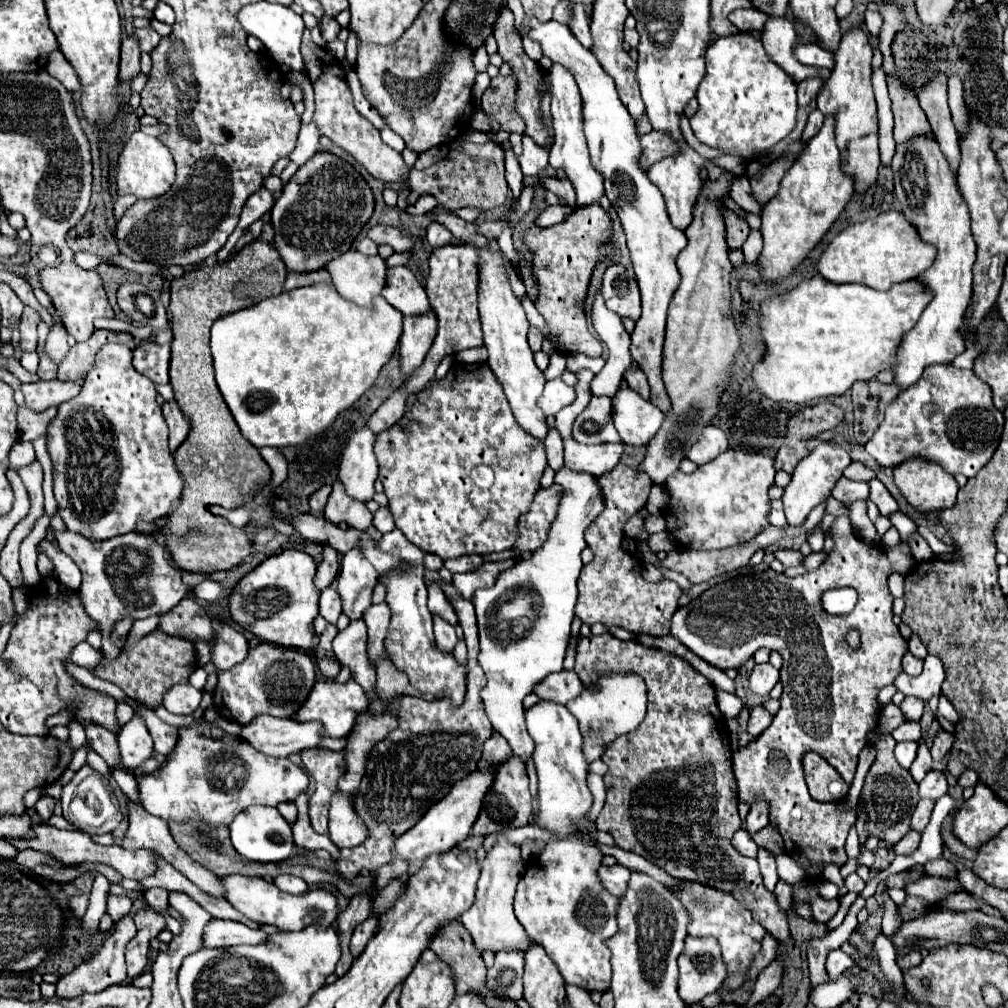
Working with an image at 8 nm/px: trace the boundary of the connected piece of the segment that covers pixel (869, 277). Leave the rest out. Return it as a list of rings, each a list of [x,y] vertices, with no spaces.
[[[890,210],[844,228],[824,250],[818,262],[818,272],[834,284],[852,282],[874,290],[890,290],[892,284],[912,280],[928,270],[932,258],[936,258],[936,250],[926,242],[920,242],[920,234],[916,234],[916,228],[904,214]]]

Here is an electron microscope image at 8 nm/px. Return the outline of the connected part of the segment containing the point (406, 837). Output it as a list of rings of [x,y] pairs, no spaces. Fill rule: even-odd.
[[[490,768],[488,772],[476,770],[474,774],[468,774],[468,778],[464,778],[464,782],[456,782],[456,786],[448,792],[448,798],[444,798],[444,802],[436,802],[436,806],[432,806],[432,810],[428,810],[428,814],[424,814],[424,818],[420,818],[420,822],[412,830],[404,832],[396,840],[394,856],[404,858],[404,860],[412,862],[414,866],[418,866],[430,854],[448,852],[450,848],[460,844],[470,834],[472,824],[476,822],[476,814],[480,814],[484,794],[492,788],[494,774],[496,774],[494,768]]]

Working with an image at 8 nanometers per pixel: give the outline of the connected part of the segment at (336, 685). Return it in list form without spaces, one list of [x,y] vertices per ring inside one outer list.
[[[350,678],[346,684],[340,684],[340,682],[336,682],[336,680],[320,680],[320,682],[314,684],[314,688],[310,690],[310,694],[308,694],[304,706],[296,712],[296,718],[292,718],[292,720],[298,720],[298,722],[320,722],[320,724],[322,724],[322,736],[344,738],[344,736],[348,736],[348,734],[352,732],[358,712],[360,712],[360,710],[366,710],[366,706],[368,706],[368,698],[366,698],[364,690],[362,690],[356,682],[352,682],[352,678]]]

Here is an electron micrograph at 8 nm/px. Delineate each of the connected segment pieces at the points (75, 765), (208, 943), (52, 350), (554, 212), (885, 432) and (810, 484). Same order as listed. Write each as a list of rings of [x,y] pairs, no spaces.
[[[86,742],[79,750],[77,750],[74,753],[73,758],[71,760],[71,763],[70,763],[69,767],[68,767],[69,769],[76,772],[83,765],[86,764],[88,748],[90,748],[90,745],[88,744],[88,742]]]
[[[212,920],[204,928],[204,948],[224,948],[238,944],[260,944],[266,940],[262,930],[252,930],[242,922],[234,920]]]
[[[54,318],[54,324],[50,328],[50,334],[44,342],[44,354],[56,364],[64,360],[70,346],[67,342],[67,331],[58,318]]]
[[[553,205],[549,206],[536,220],[538,227],[545,228],[564,221],[569,214],[574,211],[569,206]]]
[[[934,364],[926,366],[916,386],[902,390],[898,398],[888,404],[884,422],[880,424],[872,440],[866,442],[864,448],[880,466],[886,468],[896,468],[908,458],[922,458],[940,464],[948,474],[960,472],[966,478],[972,478],[978,474],[982,466],[988,464],[988,460],[996,452],[1002,436],[1002,426],[1004,426],[1004,416],[1000,410],[996,410],[992,402],[992,390],[984,382],[980,382],[980,378],[976,378],[972,370],[960,370],[952,364]]]
[[[818,444],[808,458],[798,462],[790,484],[786,486],[784,498],[782,498],[784,514],[786,514],[786,520],[788,520],[790,526],[800,526],[800,524],[806,522],[810,510],[816,508],[824,498],[830,496],[832,486],[836,484],[836,480],[842,476],[842,470],[850,462],[852,462],[850,454],[840,444],[834,444],[834,446],[832,444]]]

